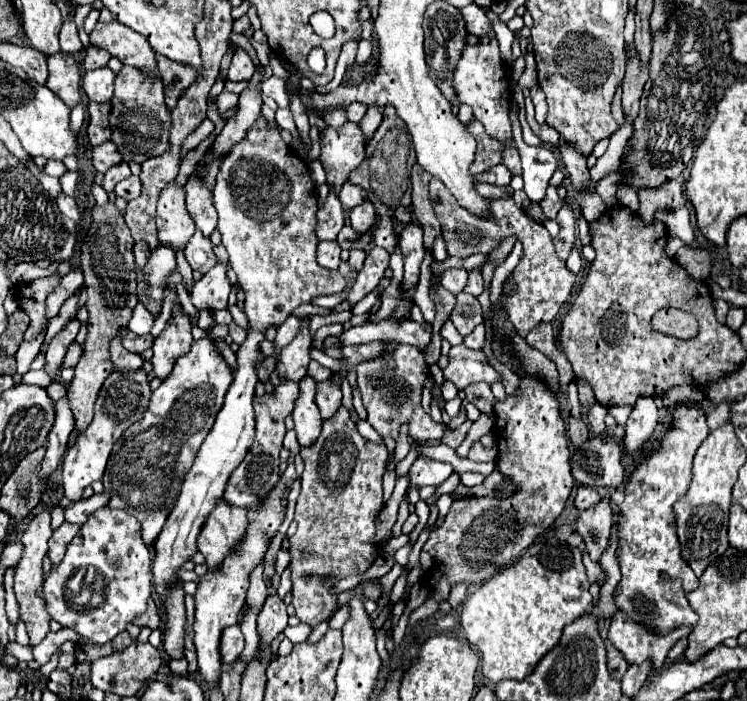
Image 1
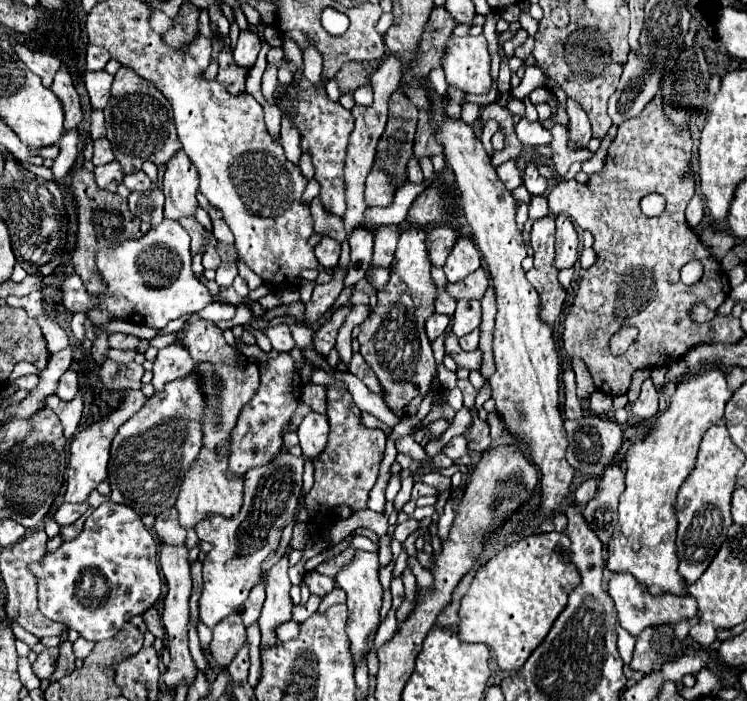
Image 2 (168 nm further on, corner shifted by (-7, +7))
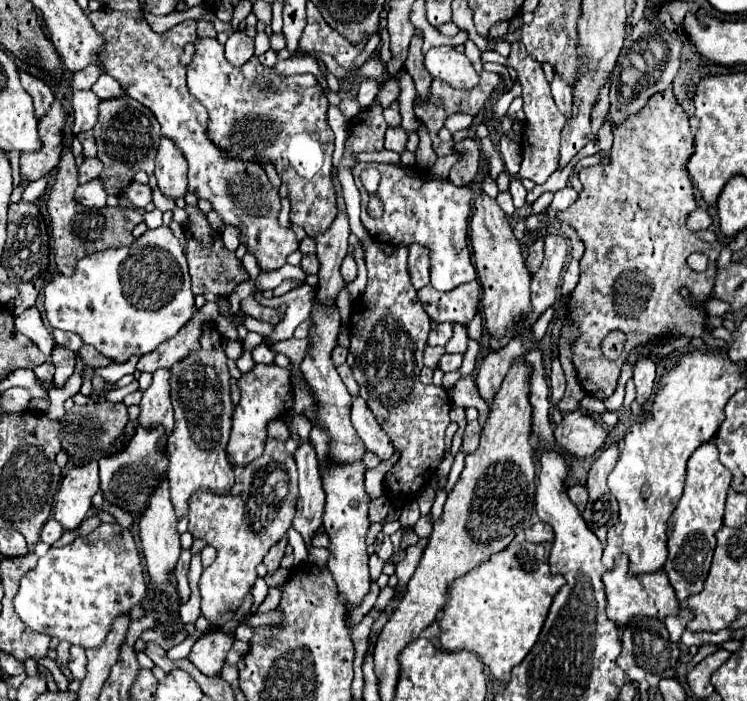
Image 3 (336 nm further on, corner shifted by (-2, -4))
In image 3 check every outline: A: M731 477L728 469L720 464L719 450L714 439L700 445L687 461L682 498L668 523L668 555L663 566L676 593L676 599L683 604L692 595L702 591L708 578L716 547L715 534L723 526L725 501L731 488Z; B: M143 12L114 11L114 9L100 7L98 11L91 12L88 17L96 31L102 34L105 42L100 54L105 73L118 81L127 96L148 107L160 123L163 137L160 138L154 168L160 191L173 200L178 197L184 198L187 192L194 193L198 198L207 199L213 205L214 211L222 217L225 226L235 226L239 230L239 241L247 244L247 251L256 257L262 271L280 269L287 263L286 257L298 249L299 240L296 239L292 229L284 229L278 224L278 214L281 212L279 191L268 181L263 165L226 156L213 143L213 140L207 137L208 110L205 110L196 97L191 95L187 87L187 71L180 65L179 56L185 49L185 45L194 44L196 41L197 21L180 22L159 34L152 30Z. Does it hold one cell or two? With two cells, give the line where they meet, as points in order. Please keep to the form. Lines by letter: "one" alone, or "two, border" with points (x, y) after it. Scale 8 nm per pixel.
A: one
B: two, border (163, 136), (167, 136), (179, 148), (186, 159), (188, 191)

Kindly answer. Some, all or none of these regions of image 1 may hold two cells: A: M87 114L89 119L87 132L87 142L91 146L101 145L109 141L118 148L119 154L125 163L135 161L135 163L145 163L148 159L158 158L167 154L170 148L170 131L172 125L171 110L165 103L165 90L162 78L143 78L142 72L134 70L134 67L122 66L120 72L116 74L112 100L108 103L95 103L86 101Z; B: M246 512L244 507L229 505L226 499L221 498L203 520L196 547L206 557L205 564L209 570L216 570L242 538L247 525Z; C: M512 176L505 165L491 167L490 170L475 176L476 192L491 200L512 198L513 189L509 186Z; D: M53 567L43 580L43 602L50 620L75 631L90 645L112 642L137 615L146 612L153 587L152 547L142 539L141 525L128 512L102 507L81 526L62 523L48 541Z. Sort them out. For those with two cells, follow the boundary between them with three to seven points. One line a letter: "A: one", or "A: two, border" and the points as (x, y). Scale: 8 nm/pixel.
A: two, border (109, 102), (108, 121), (109, 139)
B: one
C: two, border (475, 182), (486, 182), (501, 187), (508, 186)
D: two, border (80, 526), (77, 533), (67, 544), (63, 556), (58, 562), (53, 564)

